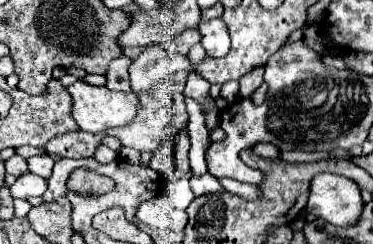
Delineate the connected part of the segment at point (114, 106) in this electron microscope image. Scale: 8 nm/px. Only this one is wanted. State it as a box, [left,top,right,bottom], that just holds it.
[69,81,161,133]

